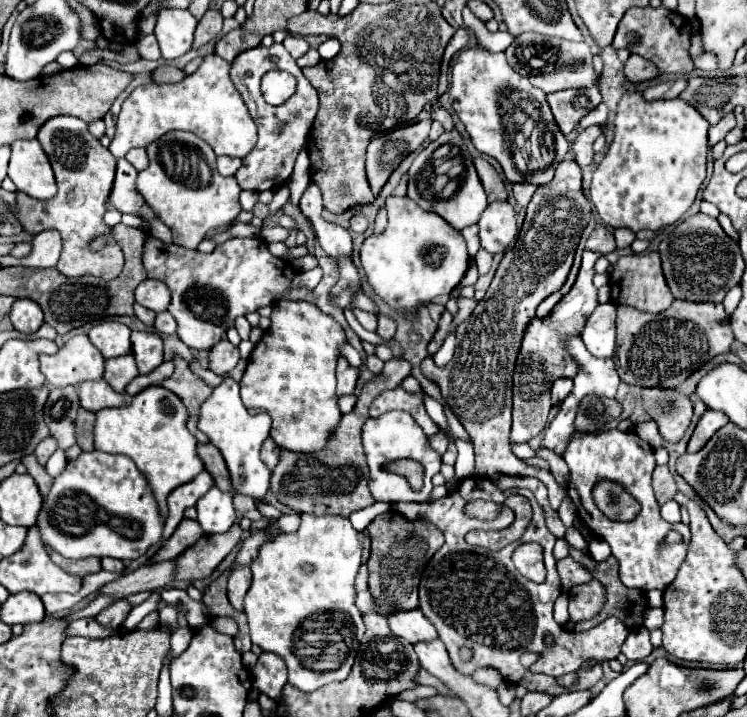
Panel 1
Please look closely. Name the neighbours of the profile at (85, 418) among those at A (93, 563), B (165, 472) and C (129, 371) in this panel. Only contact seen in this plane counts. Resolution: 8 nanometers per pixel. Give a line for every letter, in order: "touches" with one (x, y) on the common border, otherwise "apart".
A: apart
B: touches (93, 432)
C: apart

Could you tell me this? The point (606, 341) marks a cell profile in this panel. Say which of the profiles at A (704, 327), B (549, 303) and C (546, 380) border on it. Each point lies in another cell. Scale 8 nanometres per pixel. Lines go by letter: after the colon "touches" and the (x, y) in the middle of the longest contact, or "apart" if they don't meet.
A: touches (615, 332)
B: apart
C: touches (587, 319)

